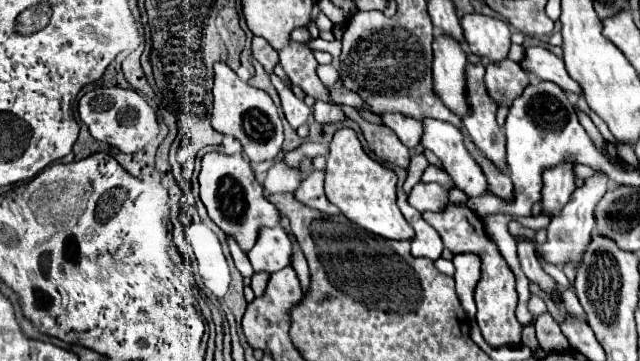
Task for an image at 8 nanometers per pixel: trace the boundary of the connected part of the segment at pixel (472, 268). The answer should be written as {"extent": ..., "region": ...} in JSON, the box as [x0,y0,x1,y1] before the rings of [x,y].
{"extent":[452,253,480,320],"region":[[[464,253],[454,255],[452,263],[455,267],[454,281],[458,298],[468,319],[474,320],[476,315],[474,290],[480,281],[480,259],[476,255]]]}

